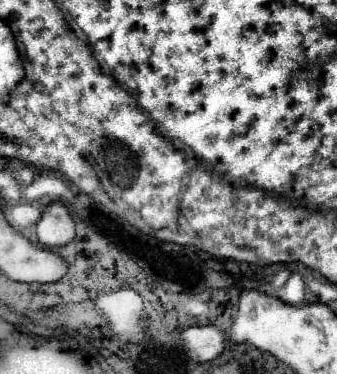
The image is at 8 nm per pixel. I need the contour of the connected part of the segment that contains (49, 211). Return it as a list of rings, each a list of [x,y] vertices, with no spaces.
[[[61,201],[49,203],[39,221],[37,221],[37,237],[47,247],[61,247],[75,237],[75,223]]]

